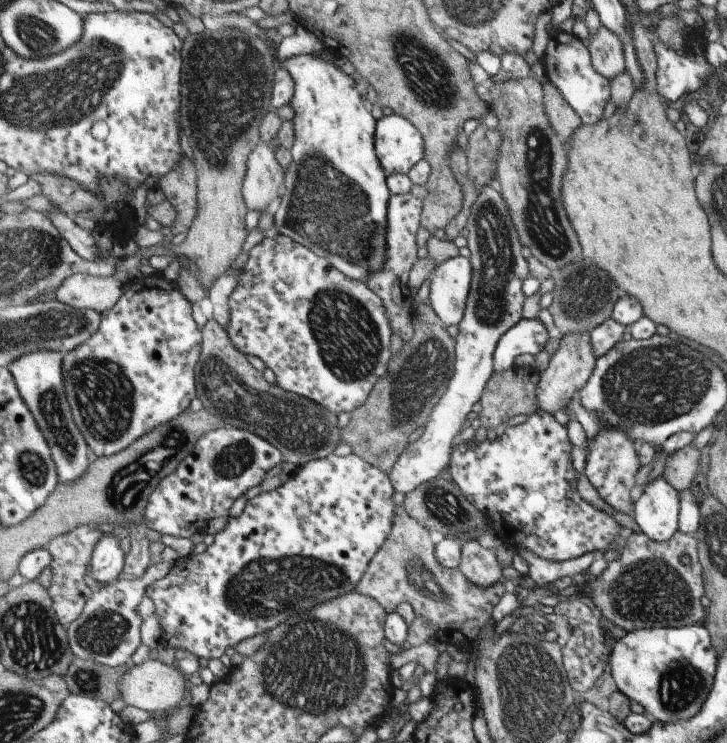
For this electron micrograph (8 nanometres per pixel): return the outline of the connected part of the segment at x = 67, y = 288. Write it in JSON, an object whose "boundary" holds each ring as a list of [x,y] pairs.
{"boundary":[[[76,274],[67,278],[55,291],[56,300],[81,310],[95,309],[105,312],[105,310],[111,310],[121,300],[121,296],[127,292],[125,286],[128,284],[119,281],[115,275]]]}

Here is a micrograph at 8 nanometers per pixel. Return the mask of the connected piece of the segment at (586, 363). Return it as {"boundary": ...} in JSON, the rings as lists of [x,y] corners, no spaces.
{"boundary":[[[571,332],[571,334],[561,335],[559,348],[552,355],[551,362],[541,375],[541,380],[537,385],[537,400],[539,400],[539,409],[555,414],[563,410],[575,396],[585,388],[593,372],[597,368],[599,356],[593,350],[593,340],[589,332]]]}

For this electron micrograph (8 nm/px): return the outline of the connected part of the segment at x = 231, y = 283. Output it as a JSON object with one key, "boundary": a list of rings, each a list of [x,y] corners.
{"boundary":[[[236,272],[235,274],[221,275],[220,278],[215,282],[215,285],[210,289],[208,298],[212,303],[212,316],[221,323],[221,326],[227,328],[229,322],[231,322],[231,307],[229,306],[229,300],[231,294],[237,284],[239,284],[239,278],[241,272]]]}

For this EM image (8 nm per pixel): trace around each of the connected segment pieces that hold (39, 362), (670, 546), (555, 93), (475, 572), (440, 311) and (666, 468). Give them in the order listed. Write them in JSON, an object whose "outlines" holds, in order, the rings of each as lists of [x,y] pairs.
{"outlines":[[[[35,350],[19,356],[15,362],[9,364],[13,378],[16,378],[21,396],[31,408],[45,438],[52,448],[53,458],[57,462],[57,472],[60,484],[71,484],[77,478],[83,478],[92,464],[91,452],[87,440],[75,422],[72,408],[65,388],[65,356],[53,350]]],[[[677,530],[665,542],[655,542],[643,533],[631,533],[627,540],[621,543],[619,558],[608,563],[607,570],[601,578],[586,582],[579,588],[578,595],[583,595],[595,608],[600,610],[603,618],[613,620],[613,624],[623,633],[644,628],[681,628],[692,624],[702,624],[706,615],[699,598],[704,595],[703,572],[697,556],[697,540],[694,534],[685,534]]],[[[551,78],[543,80],[545,88],[545,110],[549,116],[553,130],[566,141],[582,126],[581,116],[567,100],[561,90],[551,82]]],[[[473,538],[462,546],[459,570],[477,586],[491,588],[503,577],[503,567],[499,564],[498,550],[483,548]]],[[[459,255],[438,265],[433,275],[429,298],[434,312],[445,327],[459,326],[464,321],[472,293],[472,261]]],[[[691,445],[673,450],[663,462],[661,478],[677,492],[683,492],[698,472],[699,454],[699,450]]]]}

